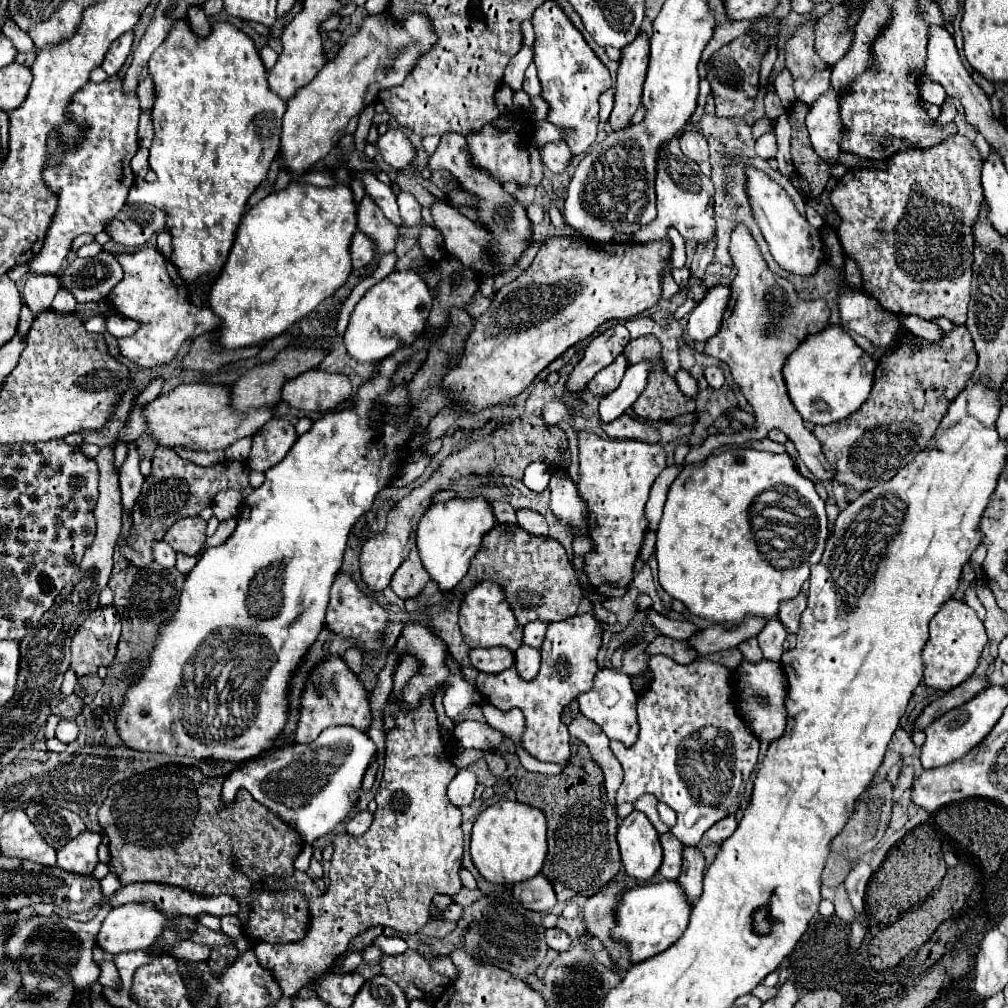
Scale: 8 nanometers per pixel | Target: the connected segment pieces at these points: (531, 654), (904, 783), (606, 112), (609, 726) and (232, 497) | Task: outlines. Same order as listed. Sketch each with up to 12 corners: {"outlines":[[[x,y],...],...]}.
{"outlines":[[[522,645],[516,651],[516,669],[522,679],[538,675],[540,651]],[[906,769],[898,777],[894,787],[894,801],[898,801],[912,785],[912,769]],[[614,89],[600,95],[600,129],[614,107]],[[600,669],[580,713],[624,745],[636,741],[631,677]],[[234,489],[220,491],[212,501],[218,521],[238,517],[242,495]]]}

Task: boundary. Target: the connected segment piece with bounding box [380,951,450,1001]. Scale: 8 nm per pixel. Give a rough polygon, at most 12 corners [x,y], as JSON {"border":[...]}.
{"border":[[416,951],[382,955],[380,967],[408,1001],[424,999],[450,979]]}

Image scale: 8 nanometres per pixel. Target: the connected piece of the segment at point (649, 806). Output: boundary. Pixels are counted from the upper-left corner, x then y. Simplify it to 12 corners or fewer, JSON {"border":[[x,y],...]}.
{"border":[[642,795],[634,801],[634,809],[642,811],[658,833],[668,827],[660,821],[656,811],[656,797]]}

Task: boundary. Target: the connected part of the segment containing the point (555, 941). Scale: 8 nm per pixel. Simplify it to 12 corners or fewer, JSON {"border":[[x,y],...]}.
{"border":[[562,929],[546,931],[550,949],[568,951],[572,939]]}

